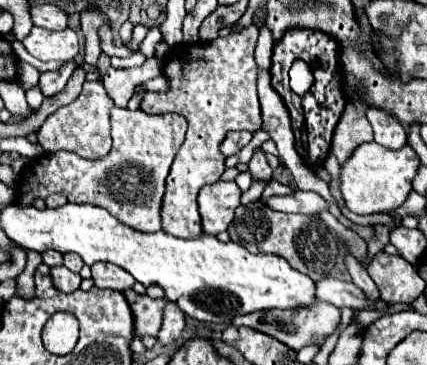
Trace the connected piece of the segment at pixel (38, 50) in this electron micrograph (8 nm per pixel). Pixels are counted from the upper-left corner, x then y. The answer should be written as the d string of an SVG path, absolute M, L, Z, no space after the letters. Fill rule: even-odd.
M33 27L21 43L35 59L41 61L71 61L79 53L77 33L73 29L47 31L41 27Z

